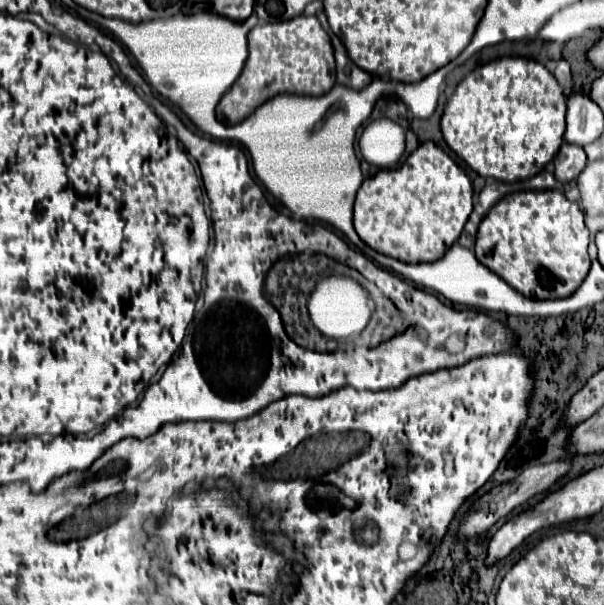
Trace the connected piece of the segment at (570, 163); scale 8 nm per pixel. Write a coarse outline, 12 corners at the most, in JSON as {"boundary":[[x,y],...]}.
{"boundary":[[563,143],[555,155],[555,177],[569,183],[585,167],[585,151]]}

